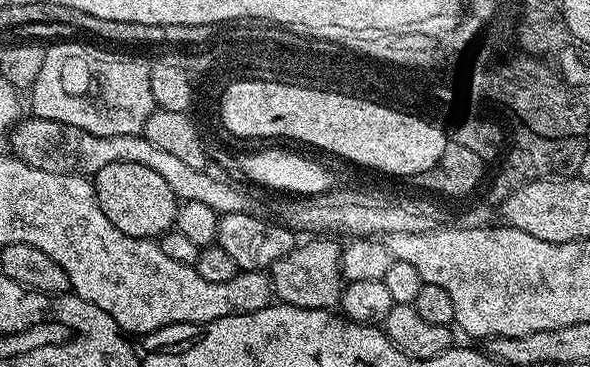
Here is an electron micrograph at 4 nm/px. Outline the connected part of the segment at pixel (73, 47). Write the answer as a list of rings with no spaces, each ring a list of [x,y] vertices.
[[[56,42],[44,51],[42,68],[30,91],[31,113],[37,118],[54,120],[61,126],[73,126],[94,136],[130,136],[143,134],[146,120],[157,109],[150,88],[151,65],[140,58],[123,58],[112,50],[99,50],[84,42]]]

